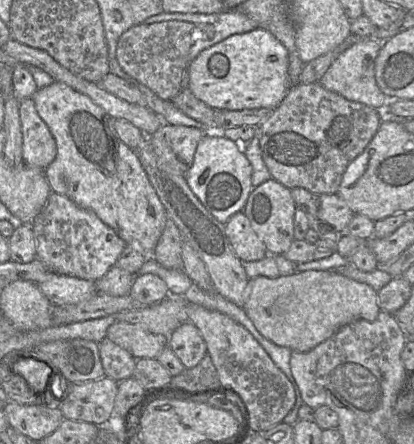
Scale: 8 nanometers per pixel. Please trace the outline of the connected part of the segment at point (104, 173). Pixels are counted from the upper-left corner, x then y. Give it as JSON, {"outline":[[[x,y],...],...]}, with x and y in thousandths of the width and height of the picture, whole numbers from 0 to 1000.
{"outline":[[[130,182],[75,218],[138,329],[130,363],[106,381],[123,428],[229,480],[304,547],[370,579],[406,484],[331,345],[280,304],[268,266],[213,216]]]}

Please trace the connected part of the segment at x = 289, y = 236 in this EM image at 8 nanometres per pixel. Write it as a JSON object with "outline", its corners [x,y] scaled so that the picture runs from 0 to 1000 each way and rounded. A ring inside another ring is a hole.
{"outline":[[[652,403],[609,426],[587,480],[601,493],[609,514],[640,550],[652,574],[688,574],[710,536],[710,491],[715,459],[703,428]]]}

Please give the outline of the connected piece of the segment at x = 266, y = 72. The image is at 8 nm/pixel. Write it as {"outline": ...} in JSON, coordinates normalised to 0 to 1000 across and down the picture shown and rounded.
{"outline":[[[618,63],[565,77],[490,113],[454,149],[452,198],[486,227],[519,248],[587,248],[669,243],[705,196],[696,169],[698,122],[691,106],[650,70]]]}

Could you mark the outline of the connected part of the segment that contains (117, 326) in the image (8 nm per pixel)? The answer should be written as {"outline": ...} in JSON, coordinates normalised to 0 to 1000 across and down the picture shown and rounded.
{"outline":[[[278,723],[258,741],[256,759],[307,788],[329,809],[377,809],[406,779],[408,757],[367,750],[345,736]]]}

